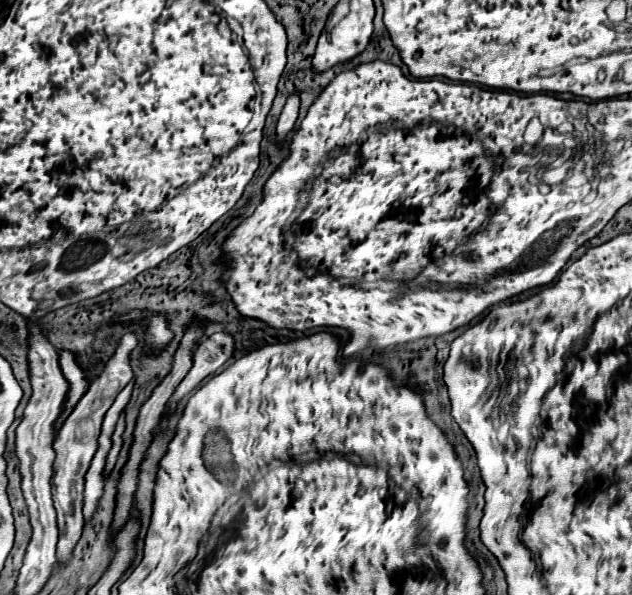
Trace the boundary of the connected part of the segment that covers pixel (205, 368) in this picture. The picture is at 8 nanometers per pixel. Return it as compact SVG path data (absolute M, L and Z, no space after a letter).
M217 332L207 336L193 356L193 368L183 378L183 382L175 388L177 392L171 396L169 406L175 406L183 396L187 396L201 380L205 380L209 374L215 374L231 356L235 350L235 340L227 332Z

